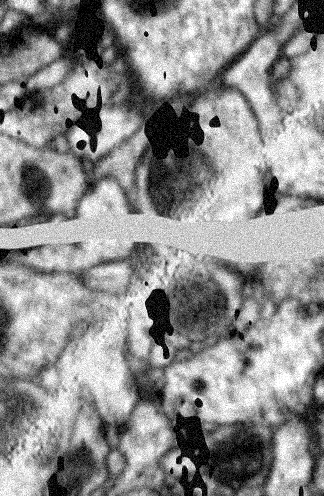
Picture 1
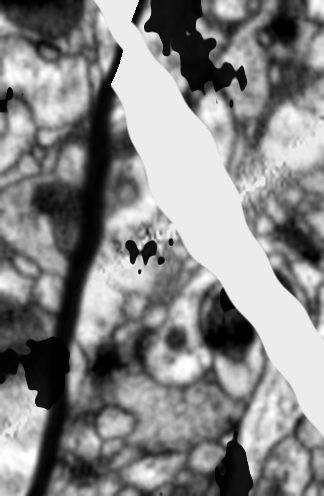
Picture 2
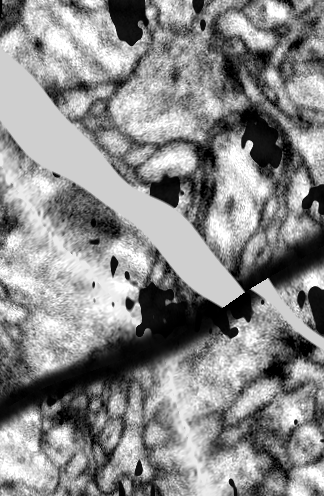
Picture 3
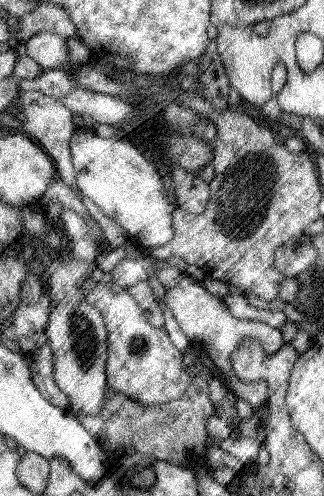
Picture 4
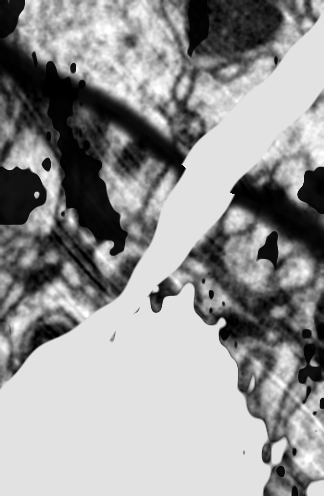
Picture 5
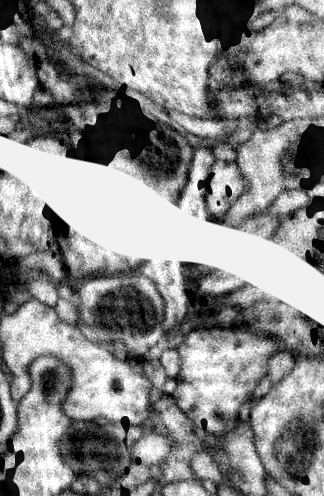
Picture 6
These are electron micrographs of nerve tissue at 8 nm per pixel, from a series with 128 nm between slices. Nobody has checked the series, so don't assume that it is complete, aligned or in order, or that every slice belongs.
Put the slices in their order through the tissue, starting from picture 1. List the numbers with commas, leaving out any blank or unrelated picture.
1, 6, 5, 2, 4, 3

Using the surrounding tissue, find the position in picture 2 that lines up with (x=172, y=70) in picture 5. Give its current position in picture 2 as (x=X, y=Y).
(x=98, y=52)

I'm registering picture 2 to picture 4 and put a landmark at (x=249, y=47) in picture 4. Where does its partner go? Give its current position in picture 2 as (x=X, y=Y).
(x=61, y=70)

